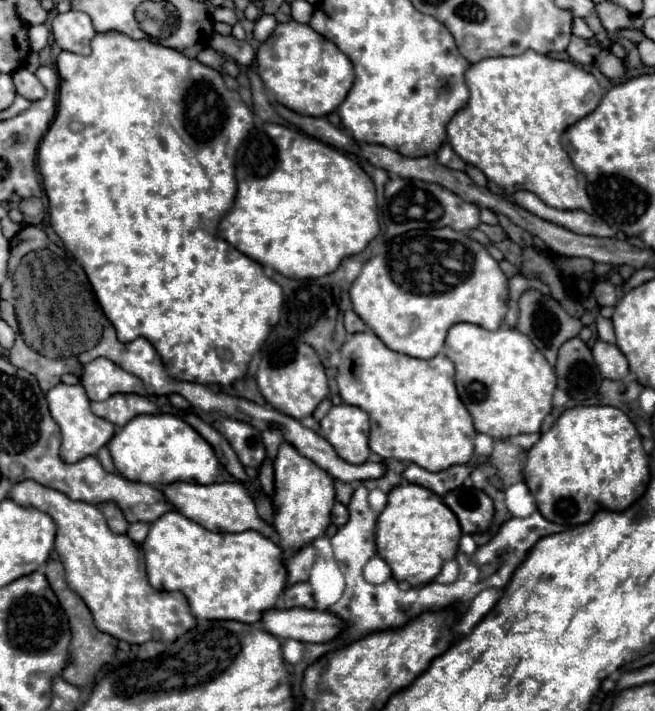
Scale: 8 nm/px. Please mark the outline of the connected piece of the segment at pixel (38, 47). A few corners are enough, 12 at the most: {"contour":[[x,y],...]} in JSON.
{"contour":[[46,25],[30,27],[32,51],[42,51],[48,43]]}

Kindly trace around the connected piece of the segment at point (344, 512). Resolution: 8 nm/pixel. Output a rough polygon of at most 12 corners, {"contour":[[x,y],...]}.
{"contour":[[342,503],[332,507],[332,523],[340,527],[348,521],[348,509]]}

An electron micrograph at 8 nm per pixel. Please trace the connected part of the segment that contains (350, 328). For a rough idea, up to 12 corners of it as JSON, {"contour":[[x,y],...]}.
{"contour":[[354,311],[344,313],[344,327],[348,333],[368,329]]}

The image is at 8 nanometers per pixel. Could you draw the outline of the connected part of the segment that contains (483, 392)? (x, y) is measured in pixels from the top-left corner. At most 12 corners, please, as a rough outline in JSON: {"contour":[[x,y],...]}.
{"contour":[[456,323],[442,353],[478,433],[536,433],[556,373],[518,329]]}

